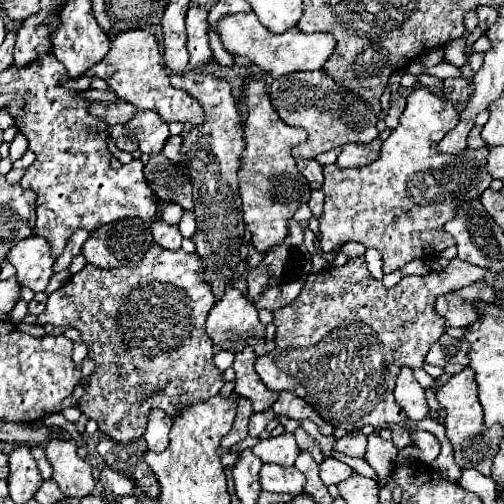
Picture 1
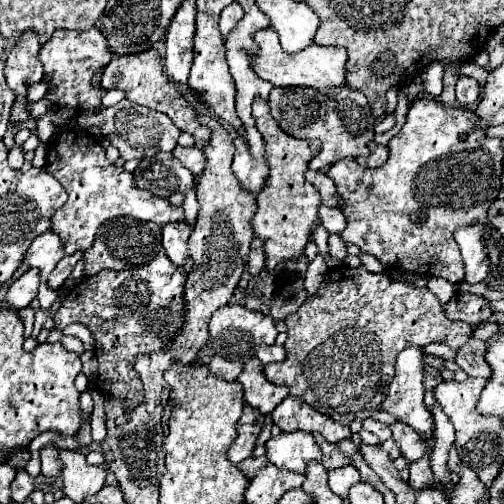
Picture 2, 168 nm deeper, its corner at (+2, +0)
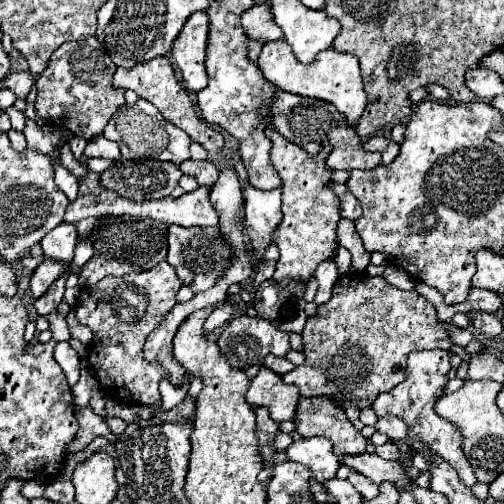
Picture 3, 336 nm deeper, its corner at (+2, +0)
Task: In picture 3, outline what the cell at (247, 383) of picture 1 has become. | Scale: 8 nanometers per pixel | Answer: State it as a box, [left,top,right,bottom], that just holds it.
[246,366,300,422]

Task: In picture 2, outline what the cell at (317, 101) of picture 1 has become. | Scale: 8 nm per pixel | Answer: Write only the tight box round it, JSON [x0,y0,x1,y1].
[268,86,374,170]

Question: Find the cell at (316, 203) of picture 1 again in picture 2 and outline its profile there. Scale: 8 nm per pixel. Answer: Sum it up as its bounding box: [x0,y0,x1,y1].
[318,204,344,234]

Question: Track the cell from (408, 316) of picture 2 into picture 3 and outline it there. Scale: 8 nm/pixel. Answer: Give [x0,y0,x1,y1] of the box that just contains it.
[284,272,452,408]

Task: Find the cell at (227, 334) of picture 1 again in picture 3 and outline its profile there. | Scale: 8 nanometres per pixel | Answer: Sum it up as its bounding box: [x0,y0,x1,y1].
[218,316,290,368]

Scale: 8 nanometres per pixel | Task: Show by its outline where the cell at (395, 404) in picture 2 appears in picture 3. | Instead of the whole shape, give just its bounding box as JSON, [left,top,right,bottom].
[372,350,476,488]

